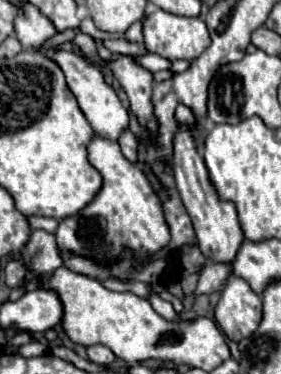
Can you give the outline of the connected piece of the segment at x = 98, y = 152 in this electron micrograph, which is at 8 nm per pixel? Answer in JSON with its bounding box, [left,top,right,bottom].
[55,133,171,263]

